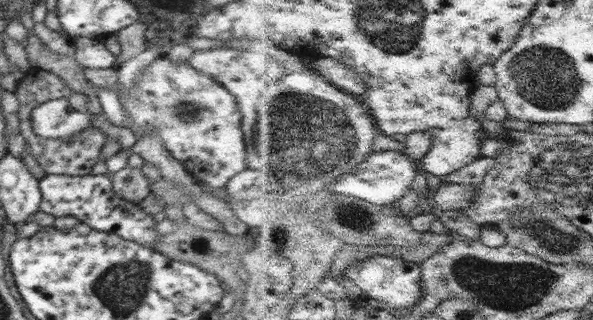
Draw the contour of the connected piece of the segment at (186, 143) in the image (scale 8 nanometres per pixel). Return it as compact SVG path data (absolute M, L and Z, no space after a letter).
M161 54L143 72L137 86L127 96L119 98L123 110L127 112L130 120L133 120L135 126L131 131L136 139L143 139L147 133L157 133L164 149L182 163L197 183L201 182L209 188L223 188L231 177L248 168L246 144L241 127L242 116L235 98L211 76L205 76L192 68L189 62L172 62Z

